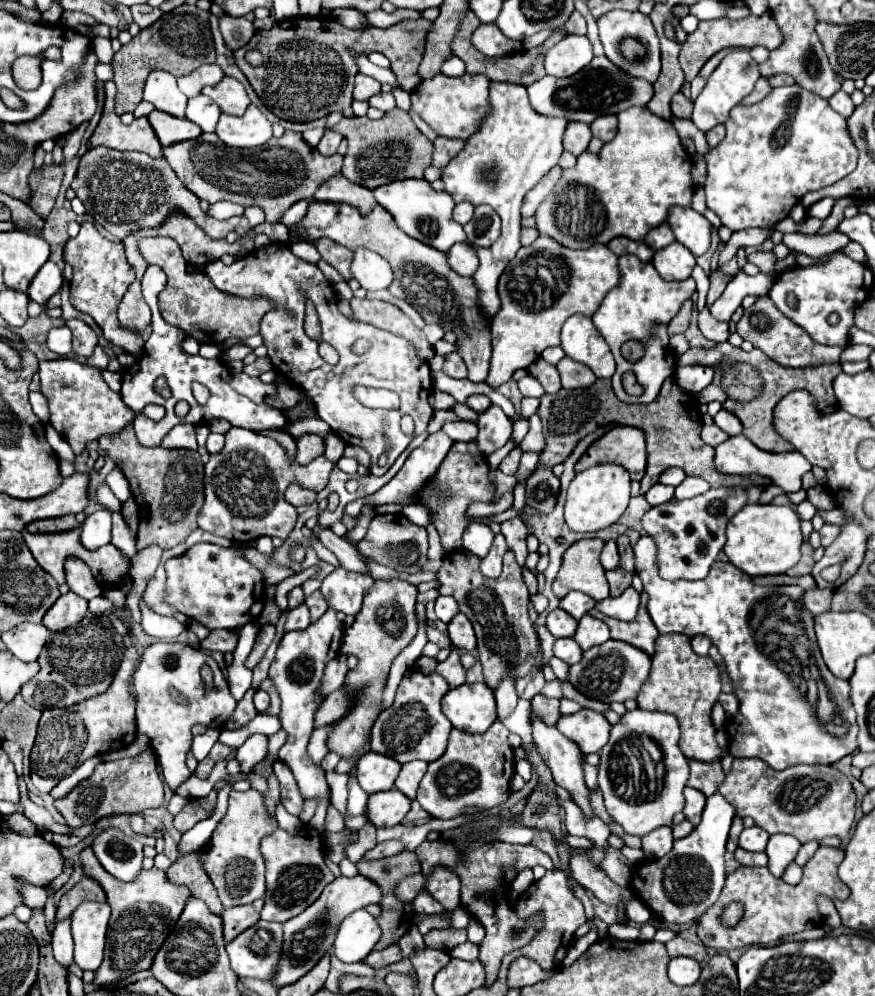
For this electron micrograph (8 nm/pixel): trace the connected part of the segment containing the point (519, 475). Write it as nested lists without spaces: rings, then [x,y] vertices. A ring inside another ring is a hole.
[[[524,453],[522,459],[520,459],[520,467],[518,467],[516,475],[514,475],[516,483],[524,483],[532,475],[536,465],[538,465],[538,455],[536,453]]]

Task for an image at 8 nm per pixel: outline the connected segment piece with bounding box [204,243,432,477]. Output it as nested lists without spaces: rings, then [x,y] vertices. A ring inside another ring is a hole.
[[[270,243],[266,249],[254,249],[252,253],[236,259],[232,265],[224,265],[222,261],[212,261],[206,265],[204,271],[210,275],[212,283],[224,293],[232,293],[238,297],[252,297],[260,293],[278,301],[278,309],[266,313],[260,323],[260,335],[264,339],[264,345],[268,347],[268,357],[274,365],[274,371],[280,373],[280,377],[296,383],[312,399],[316,413],[332,427],[336,435],[340,435],[346,443],[360,443],[360,447],[364,447],[370,453],[372,475],[380,477],[386,473],[386,469],[378,465],[378,457],[386,451],[386,441],[390,441],[388,463],[394,463],[398,455],[412,441],[412,437],[404,435],[400,429],[402,415],[410,415],[414,419],[416,423],[414,435],[420,435],[426,431],[428,421],[432,417],[432,407],[428,403],[428,397],[432,391],[428,363],[416,355],[416,349],[414,345],[410,345],[410,341],[390,331],[378,329],[374,325],[344,317],[336,307],[338,299],[334,297],[334,289],[326,281],[324,273],[314,263],[298,259],[290,251],[288,243]],[[304,289],[306,289],[306,297],[314,303],[320,319],[320,327],[322,327],[320,341],[330,343],[340,355],[340,361],[334,367],[328,365],[318,355],[320,341],[310,339],[304,333],[306,307],[304,307],[304,295],[300,293]],[[286,309],[294,311],[296,315],[290,317]],[[356,385],[396,391],[400,395],[400,409],[384,411],[384,409],[364,407],[352,395],[352,389]]]

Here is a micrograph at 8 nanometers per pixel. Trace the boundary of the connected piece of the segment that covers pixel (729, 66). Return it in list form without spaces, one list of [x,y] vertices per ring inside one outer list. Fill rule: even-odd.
[[[734,49],[730,51],[722,63],[718,65],[718,69],[710,75],[704,91],[698,95],[698,99],[694,101],[694,113],[692,113],[692,123],[702,131],[708,133],[712,127],[726,123],[730,111],[734,105],[738,105],[752,89],[754,83],[758,81],[760,71],[758,71],[758,63],[750,57],[748,49]]]

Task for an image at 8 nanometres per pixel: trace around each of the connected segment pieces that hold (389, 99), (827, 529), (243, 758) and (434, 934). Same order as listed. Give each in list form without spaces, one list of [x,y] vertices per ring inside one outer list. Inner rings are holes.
[[[378,93],[368,103],[370,103],[370,107],[382,109],[382,111],[390,111],[390,109],[396,107],[396,101],[394,101],[394,95],[392,93]]]
[[[824,525],[820,529],[820,537],[822,537],[822,547],[828,547],[840,533],[840,527],[838,525]]]
[[[252,735],[236,751],[236,759],[240,763],[240,773],[242,775],[252,773],[252,769],[266,757],[266,753],[268,753],[268,737],[264,737],[264,735]]]
[[[442,929],[442,931],[430,931],[426,935],[426,945],[442,951],[450,951],[452,947],[464,941],[466,941],[466,929]]]

